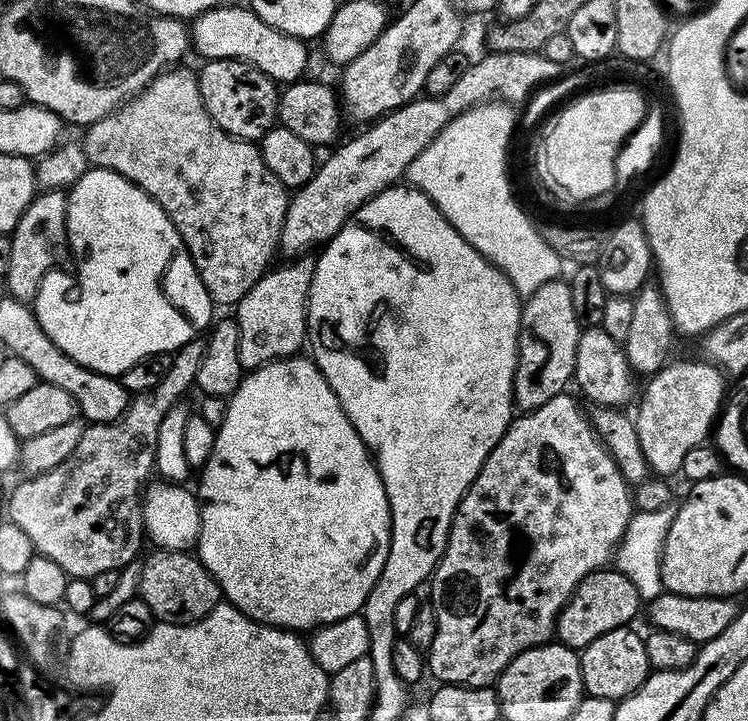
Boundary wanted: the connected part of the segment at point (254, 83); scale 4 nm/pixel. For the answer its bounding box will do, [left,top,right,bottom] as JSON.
[198,60,278,142]

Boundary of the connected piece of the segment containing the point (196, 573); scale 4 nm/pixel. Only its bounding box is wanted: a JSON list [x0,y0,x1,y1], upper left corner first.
[139,548,222,624]

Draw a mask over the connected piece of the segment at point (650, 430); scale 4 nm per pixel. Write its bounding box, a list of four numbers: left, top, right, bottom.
[634,359,726,478]

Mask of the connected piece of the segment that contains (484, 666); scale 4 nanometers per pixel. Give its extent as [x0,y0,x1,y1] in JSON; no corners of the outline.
[426,395,633,688]

